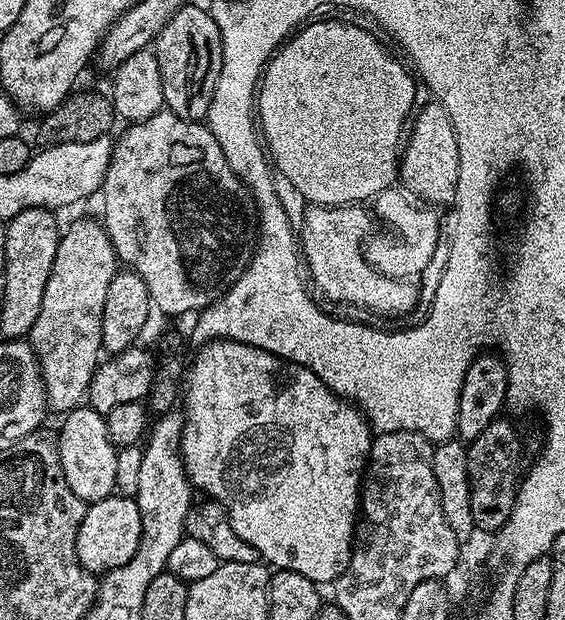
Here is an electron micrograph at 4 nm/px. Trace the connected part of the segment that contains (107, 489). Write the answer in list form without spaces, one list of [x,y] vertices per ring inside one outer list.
[[[78,406],[64,413],[62,420],[65,421],[61,424],[61,433],[55,436],[55,443],[63,474],[67,478],[67,486],[71,486],[71,490],[75,490],[75,494],[86,505],[114,495],[117,490],[115,458],[118,447],[107,434],[104,415],[88,406]]]

